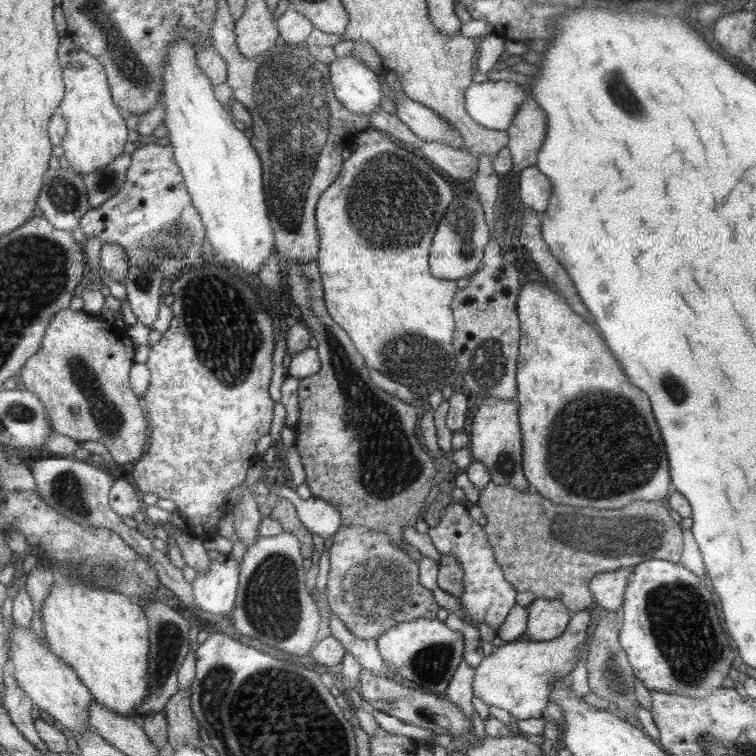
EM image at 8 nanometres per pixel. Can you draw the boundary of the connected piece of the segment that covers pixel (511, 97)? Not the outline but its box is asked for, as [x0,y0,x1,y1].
[465,80,528,132]

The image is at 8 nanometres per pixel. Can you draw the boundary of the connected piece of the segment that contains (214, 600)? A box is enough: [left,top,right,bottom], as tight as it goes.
[192,553,240,614]

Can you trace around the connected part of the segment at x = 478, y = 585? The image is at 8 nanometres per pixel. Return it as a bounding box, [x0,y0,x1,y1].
[427,503,517,630]

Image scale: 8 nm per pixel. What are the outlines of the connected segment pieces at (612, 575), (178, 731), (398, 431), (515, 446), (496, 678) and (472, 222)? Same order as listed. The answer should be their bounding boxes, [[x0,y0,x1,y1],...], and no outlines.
[[589,567,633,612],[164,690,203,751],[285,260,435,562],[449,398,529,492],[472,610,594,720],[428,196,491,281]]

